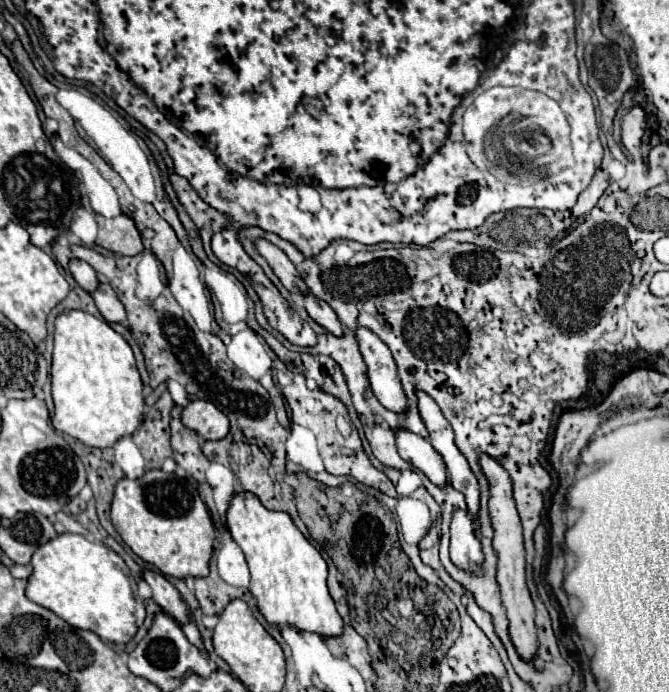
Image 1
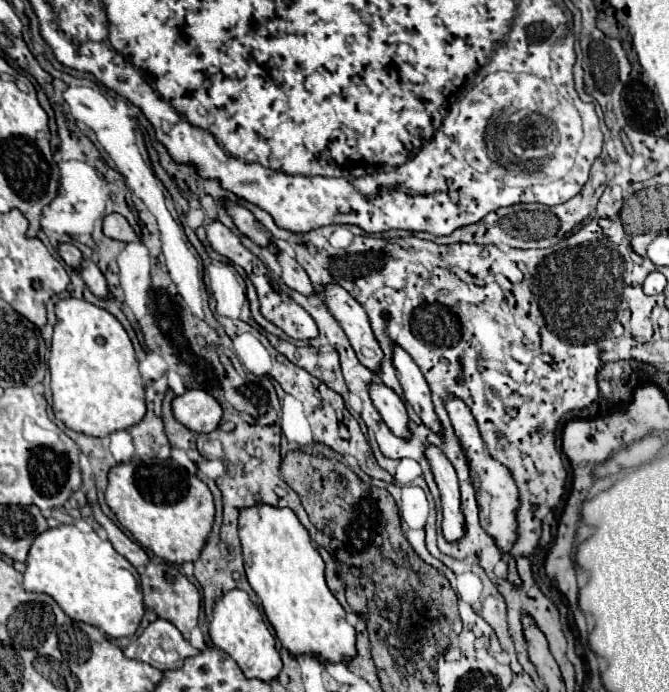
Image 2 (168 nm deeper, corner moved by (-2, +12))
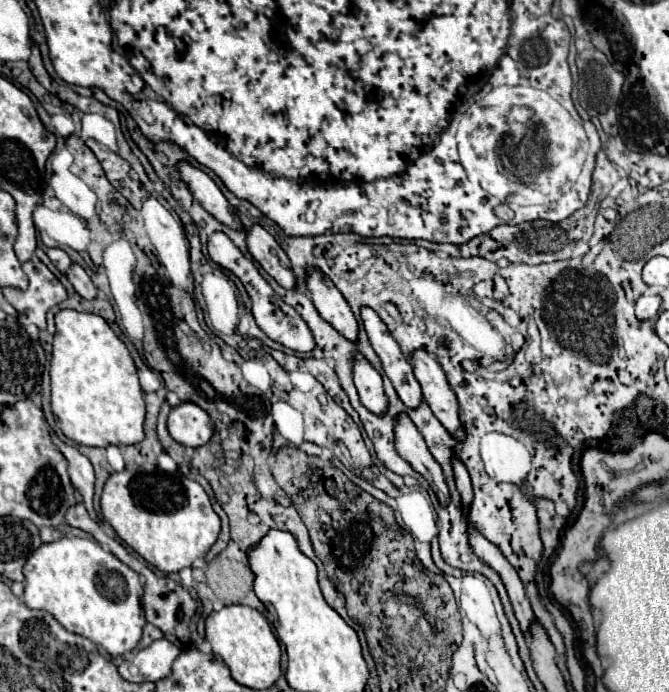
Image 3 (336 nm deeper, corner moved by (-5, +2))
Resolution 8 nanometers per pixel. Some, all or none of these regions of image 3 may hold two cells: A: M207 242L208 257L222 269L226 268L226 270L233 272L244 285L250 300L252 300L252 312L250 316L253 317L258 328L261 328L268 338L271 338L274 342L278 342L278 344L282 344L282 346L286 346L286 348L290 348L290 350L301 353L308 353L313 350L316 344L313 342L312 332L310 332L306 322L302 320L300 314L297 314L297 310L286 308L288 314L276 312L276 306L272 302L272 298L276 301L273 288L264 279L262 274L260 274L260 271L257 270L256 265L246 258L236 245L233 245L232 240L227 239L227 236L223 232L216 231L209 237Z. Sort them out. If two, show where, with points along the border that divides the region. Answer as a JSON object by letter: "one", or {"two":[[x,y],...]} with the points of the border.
{"A":"one"}

